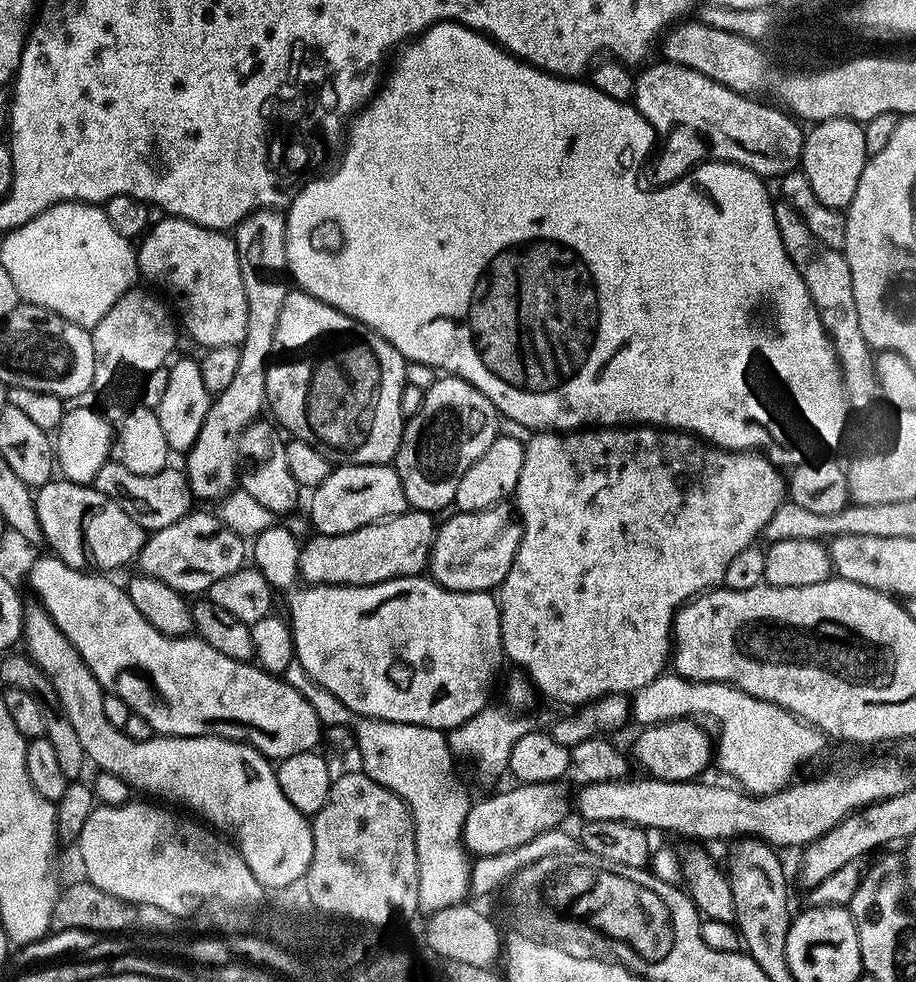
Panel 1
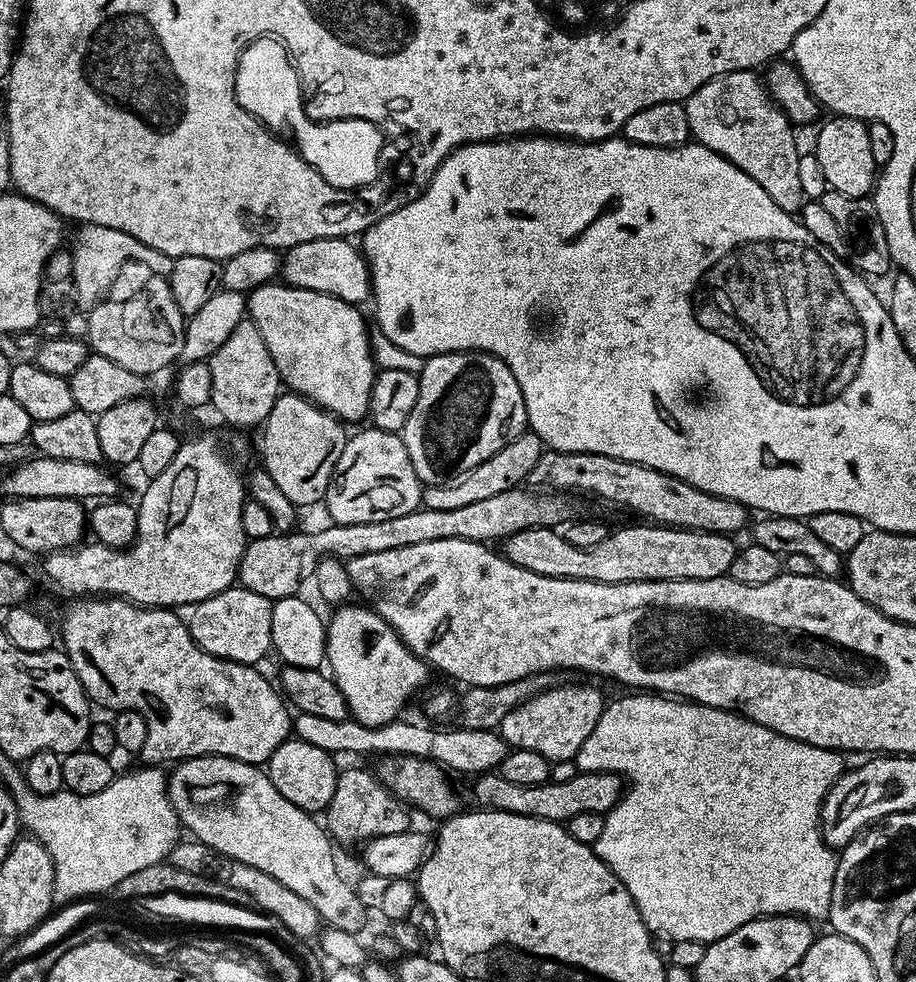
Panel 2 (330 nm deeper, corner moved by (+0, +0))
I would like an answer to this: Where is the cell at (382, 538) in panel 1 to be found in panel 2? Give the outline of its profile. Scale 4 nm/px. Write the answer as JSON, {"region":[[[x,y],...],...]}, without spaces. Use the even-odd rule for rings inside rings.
{"region":[[[636,522],[633,528],[609,531],[598,546],[570,546],[556,528],[531,528],[503,541],[502,554],[514,566],[534,570],[550,578],[586,582],[634,582],[635,580],[713,580],[728,576],[730,562],[738,551],[731,535],[691,532],[689,528],[669,528],[651,522]]]}

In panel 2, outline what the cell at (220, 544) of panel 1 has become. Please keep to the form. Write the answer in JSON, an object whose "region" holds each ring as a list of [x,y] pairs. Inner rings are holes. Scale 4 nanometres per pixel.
{"region":[[[528,486],[502,490],[502,494],[494,494],[494,498],[486,498],[483,502],[470,502],[470,506],[458,506],[458,510],[430,510],[423,506],[414,509],[410,514],[401,514],[398,518],[385,518],[382,522],[354,522],[353,524],[329,523],[321,532],[300,532],[293,530],[283,534],[263,534],[247,541],[247,548],[240,560],[238,580],[241,585],[254,594],[262,594],[273,602],[297,595],[300,587],[311,581],[318,562],[326,556],[335,556],[345,562],[358,558],[362,554],[378,554],[381,550],[399,550],[401,546],[418,546],[418,542],[434,542],[442,538],[462,538],[470,542],[488,544],[497,540],[502,542],[522,530],[531,528],[556,528],[575,519],[580,504],[575,495],[555,490],[533,490]]]}

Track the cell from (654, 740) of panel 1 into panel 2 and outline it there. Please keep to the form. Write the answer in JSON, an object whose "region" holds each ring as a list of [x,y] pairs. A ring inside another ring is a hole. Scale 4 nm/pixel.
{"region":[[[489,771],[477,775],[471,782],[473,782],[472,796],[480,803],[477,805],[481,809],[537,816],[539,820],[555,820],[557,822],[567,822],[577,814],[586,814],[587,812],[606,814],[620,801],[622,795],[622,780],[615,772],[577,771],[576,776],[567,782],[554,782],[549,779],[548,783],[538,786],[518,786],[514,782],[506,782],[506,778],[502,778],[495,771]]]}

